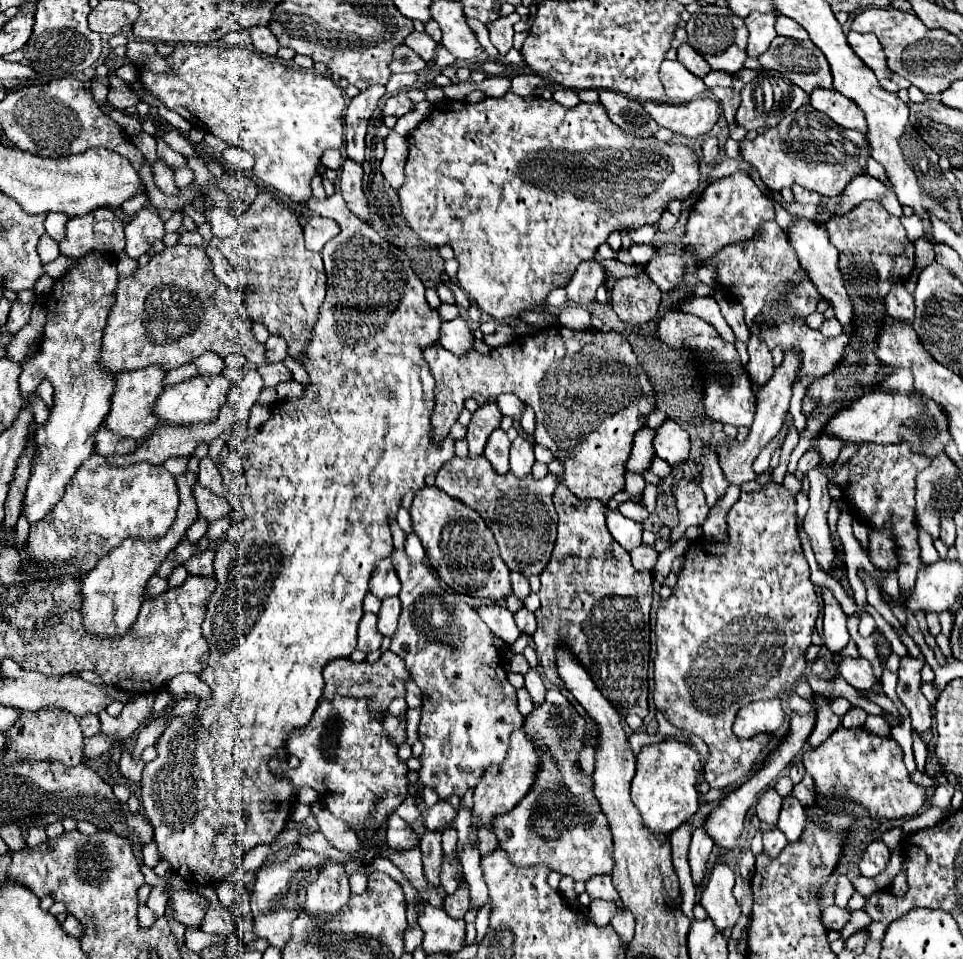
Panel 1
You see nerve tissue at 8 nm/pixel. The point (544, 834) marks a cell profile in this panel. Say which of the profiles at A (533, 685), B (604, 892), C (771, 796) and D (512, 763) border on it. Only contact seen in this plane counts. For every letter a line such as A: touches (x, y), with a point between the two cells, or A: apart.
A: touches (543, 700)
B: touches (597, 875)
C: apart
D: touches (532, 782)

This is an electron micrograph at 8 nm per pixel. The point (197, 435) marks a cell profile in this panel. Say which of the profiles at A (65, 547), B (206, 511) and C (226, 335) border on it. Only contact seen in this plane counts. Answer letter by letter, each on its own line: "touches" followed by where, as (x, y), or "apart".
A: touches (130, 464)
B: apart
C: apart

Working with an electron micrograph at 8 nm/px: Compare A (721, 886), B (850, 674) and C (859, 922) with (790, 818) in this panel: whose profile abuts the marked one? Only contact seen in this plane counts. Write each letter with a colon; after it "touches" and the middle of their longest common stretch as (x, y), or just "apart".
A: apart
B: apart
C: apart

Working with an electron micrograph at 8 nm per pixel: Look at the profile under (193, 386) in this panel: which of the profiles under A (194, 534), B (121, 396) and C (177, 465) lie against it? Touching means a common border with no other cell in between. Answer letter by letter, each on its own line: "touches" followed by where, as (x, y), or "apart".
A: apart
B: touches (155, 405)
C: apart

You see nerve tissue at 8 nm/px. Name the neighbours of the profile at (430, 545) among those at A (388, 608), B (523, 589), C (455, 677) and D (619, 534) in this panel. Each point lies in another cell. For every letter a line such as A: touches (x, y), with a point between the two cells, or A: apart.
A: apart
B: touches (510, 581)
C: touches (433, 569)
D: apart

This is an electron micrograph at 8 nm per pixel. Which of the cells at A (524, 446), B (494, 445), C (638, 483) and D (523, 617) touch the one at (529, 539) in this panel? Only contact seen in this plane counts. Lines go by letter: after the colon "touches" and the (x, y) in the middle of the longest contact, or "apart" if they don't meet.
A: touches (518, 476)
B: touches (493, 466)
C: apart
D: apart

